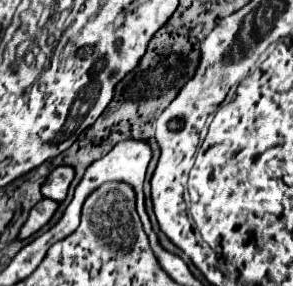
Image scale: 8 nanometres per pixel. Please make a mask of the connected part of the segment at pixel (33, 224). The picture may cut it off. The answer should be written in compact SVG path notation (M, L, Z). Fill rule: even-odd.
M41 199L41 201L31 209L29 219L27 219L25 225L21 227L17 239L27 239L27 237L31 237L33 233L37 233L43 225L47 225L47 221L53 217L55 209L57 209L57 203L55 203L55 201L51 201L51 199Z

